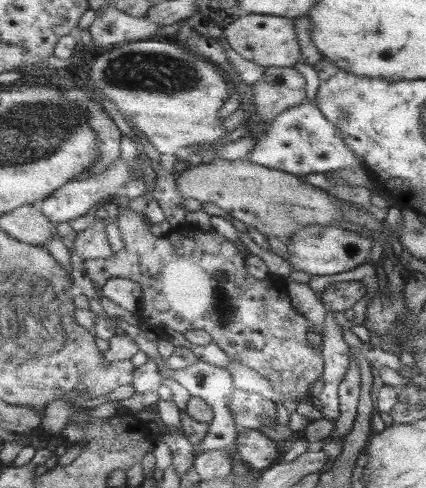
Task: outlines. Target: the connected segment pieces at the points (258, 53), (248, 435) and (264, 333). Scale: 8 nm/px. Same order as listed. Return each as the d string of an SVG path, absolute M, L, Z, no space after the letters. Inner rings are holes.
M242 14L236 21L231 22L225 30L225 38L230 47L244 58L262 65L292 67L301 60L300 44L295 31L293 19L268 16L262 14Z
M240 429L236 450L244 464L258 470L268 469L280 456L277 442L256 429Z
M129 208L120 210L117 221L122 229L123 237L126 241L126 248L118 252L116 257L112 257L110 260L91 259L88 262L88 272L91 279L96 283L96 286L104 288L106 282L110 280L110 277L118 276L138 282L141 288L144 288L143 310L140 312L140 318L144 327L150 333L152 330L155 330L155 328L162 328L163 333L167 328L178 330L182 333L186 333L189 330L205 330L212 337L212 343L216 343L231 358L232 362L245 364L248 368L253 368L256 372L264 376L264 378L267 378L271 382L272 388L281 396L280 402L283 403L291 398L295 401L295 404L298 404L302 399L310 397L312 385L323 375L324 370L324 359L322 358L318 340L320 330L316 328L312 321L309 321L301 312L298 312L294 308L286 291L285 283L274 274L268 274L265 279L261 280L260 276L256 276L256 272L252 272L252 268L248 268L248 256L244 256L244 252L240 252L240 248L237 248L235 243L229 241L227 237L218 234L216 231L203 231L197 226L192 226L191 223L179 229L171 226L169 231L162 238L158 238L150 229L151 225L147 222L148 217L149 216L145 215L144 212L134 212ZM171 242L174 242L176 250L178 250L178 248L184 250L184 256L174 256L174 254L168 256L168 250L172 252Z

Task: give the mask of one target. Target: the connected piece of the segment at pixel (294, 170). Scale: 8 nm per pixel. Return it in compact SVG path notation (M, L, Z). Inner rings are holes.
M300 103L287 109L267 125L266 133L257 139L246 161L299 176L365 167L344 142L340 131L326 120L316 105Z

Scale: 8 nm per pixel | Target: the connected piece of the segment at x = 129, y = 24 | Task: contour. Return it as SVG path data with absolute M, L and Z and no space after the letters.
M115 5L97 12L96 20L89 29L95 46L110 48L126 42L153 39L160 34L162 27L148 18L131 16Z

